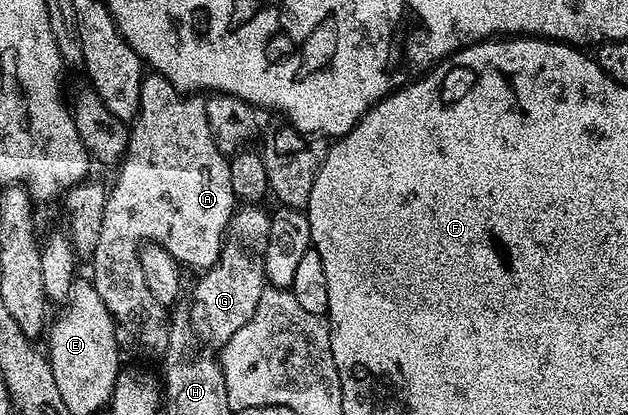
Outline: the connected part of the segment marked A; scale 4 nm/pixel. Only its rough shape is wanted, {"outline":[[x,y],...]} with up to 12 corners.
{"outline":[[145,73],[90,281],[128,356],[145,239],[218,260],[238,206],[203,97]]}

